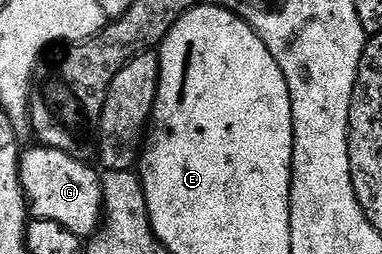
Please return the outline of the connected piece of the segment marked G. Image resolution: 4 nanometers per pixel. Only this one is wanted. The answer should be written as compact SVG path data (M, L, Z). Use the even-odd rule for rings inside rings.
M35 147L19 154L18 172L24 189L27 208L35 219L50 219L50 223L62 223L70 227L74 235L91 238L102 224L104 192L100 186L102 177L95 173L89 162L79 161L57 149Z

